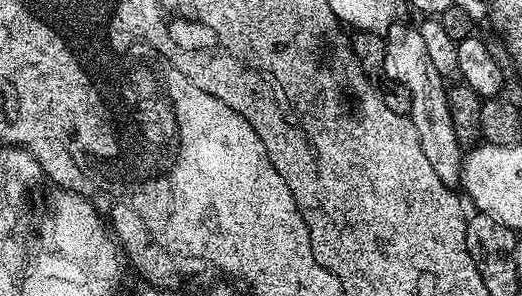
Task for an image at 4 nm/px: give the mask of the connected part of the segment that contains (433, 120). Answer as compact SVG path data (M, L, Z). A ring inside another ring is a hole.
M395 27L385 34L385 39L382 73L406 85L407 91L410 92L408 116L416 127L416 135L420 135L420 147L424 147L424 155L428 158L428 163L432 163L432 171L440 175L445 185L457 186L462 179L464 146L458 140L456 127L452 123L447 82L440 75L440 71L436 71L436 66L428 56L428 50L424 47L424 35L420 35L417 27Z

